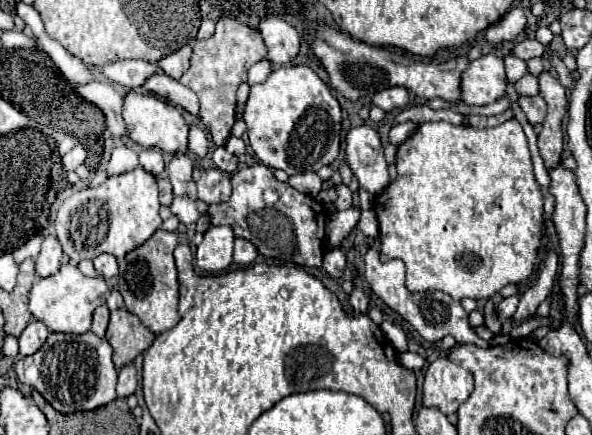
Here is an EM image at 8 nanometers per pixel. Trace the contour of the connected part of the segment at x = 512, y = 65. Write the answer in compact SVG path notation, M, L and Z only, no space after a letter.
M507 55L505 57L505 69L507 69L507 79L509 83L515 83L519 81L523 75L527 75L527 63L523 59L517 59L513 55Z

